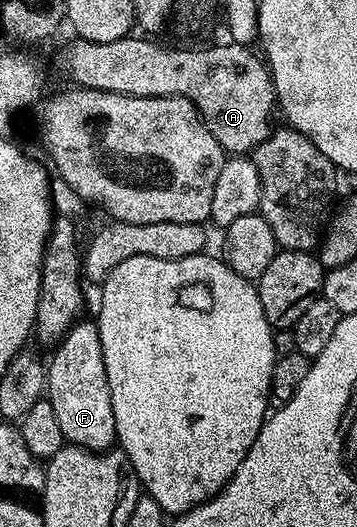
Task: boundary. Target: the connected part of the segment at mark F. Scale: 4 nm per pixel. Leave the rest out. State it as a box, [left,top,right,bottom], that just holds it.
[46,319,117,451]

